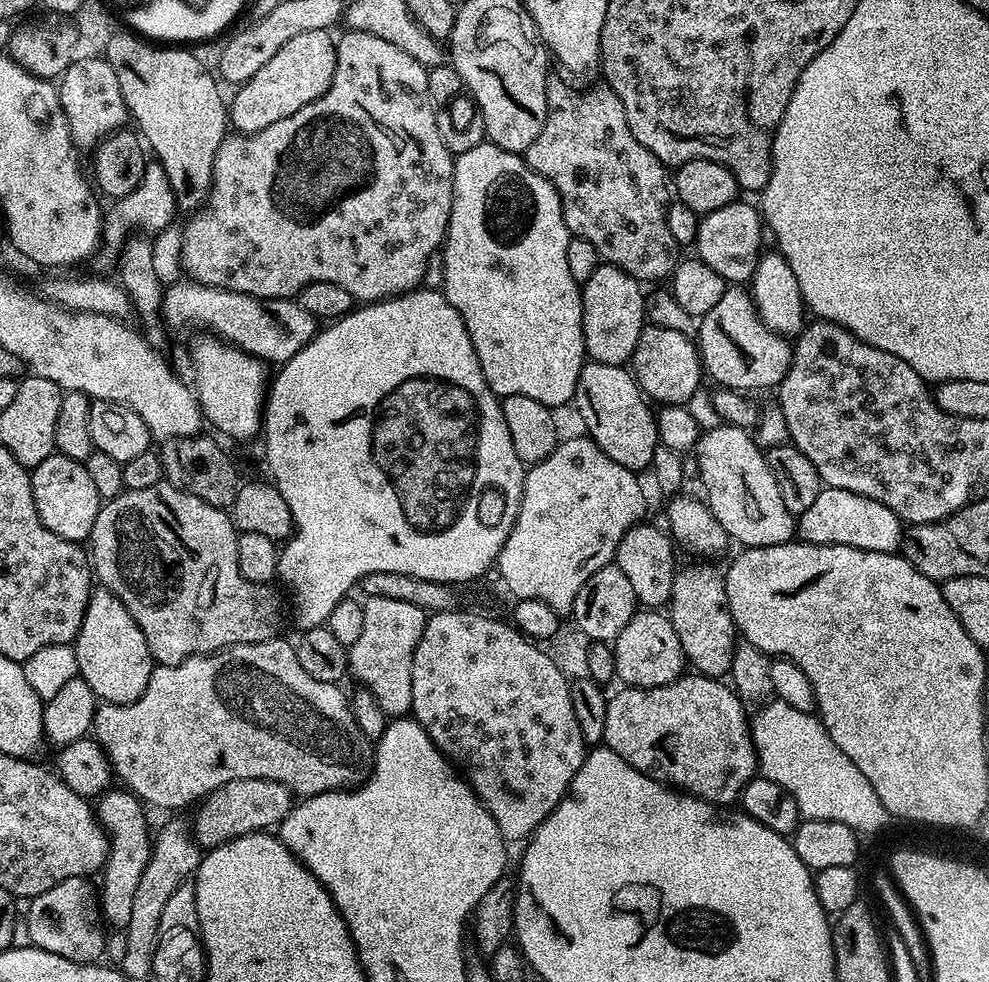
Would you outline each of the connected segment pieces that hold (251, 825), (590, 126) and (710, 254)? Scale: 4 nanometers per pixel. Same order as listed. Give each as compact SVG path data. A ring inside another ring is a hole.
M238 779L216 788L204 798L192 820L192 830L197 843L211 850L234 837L277 827L288 816L293 803L293 793L282 783L270 779Z
M549 83L546 122L538 138L530 142L522 155L534 171L545 176L558 190L569 233L590 242L603 263L618 266L641 282L667 281L671 277L682 259L682 245L670 234L668 225L670 172L634 138L626 122L626 110L622 110L622 102L611 88L601 86L589 92L575 92L568 84Z
M737 198L718 210L703 213L694 245L695 255L699 260L706 262L706 266L710 266L714 274L718 274L732 286L744 286L751 281L762 255L760 243L764 236L766 237L766 225L761 209L755 203L743 204L742 200Z

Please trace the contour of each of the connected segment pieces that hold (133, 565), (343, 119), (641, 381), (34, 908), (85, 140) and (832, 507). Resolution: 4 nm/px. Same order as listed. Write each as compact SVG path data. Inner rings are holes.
M161 482L154 486L146 486L146 490L125 490L114 499L101 503L98 518L94 518L94 526L90 537L90 563L94 576L103 587L108 588L130 610L130 618L138 622L142 634L146 638L146 646L150 650L156 664L180 664L191 656L207 656L210 652L219 652L235 644L253 644L275 640L280 632L280 600L276 597L275 587L267 584L255 584L242 578L242 570L238 570L238 533L232 524L231 515L218 506L210 506L210 502L202 502L202 498L194 498L194 494L186 494L174 485Z
M345 31L344 37L336 40L336 65L334 66L334 78L322 94L314 102L302 106L290 118L282 118L274 122L274 126L266 126L266 130L254 132L251 134L228 134L225 135L224 141L218 146L218 154L214 158L214 170L212 171L212 189L208 191L208 198L204 201L199 210L193 211L192 216L184 224L184 233L180 236L180 264L185 268L187 275L191 279L197 280L200 284L214 286L215 288L225 288L231 292L241 292L247 296L257 296L263 300L286 300L295 297L304 287L310 286L314 282L334 282L342 289L348 290L352 295L353 301L356 302L375 302L377 300L386 300L390 296L401 296L404 292L413 292L415 288L421 287L425 283L424 275L428 272L428 263L432 260L432 255L437 255L438 249L443 245L444 237L448 234L448 219L452 209L452 165L454 163L454 154L442 142L442 134L438 134L438 122L436 121L436 109L432 107L430 90L428 89L428 68L418 63L410 54L406 54L398 46L386 42L386 38L378 38L369 32Z
M649 323L638 338L638 346L634 350L630 361L630 371L636 377L640 391L649 401L661 400L664 406L684 406L693 395L701 391L700 376L702 377L702 361L693 337L677 332L677 330L664 329L660 325Z
M89 877L66 878L29 901L24 921L33 947L46 949L68 961L97 963L105 955L106 930L99 914L98 892Z
M88 56L85 60L76 58L58 80L60 105L68 119L73 145L80 150L95 149L105 137L121 131L127 125L124 123L130 120L128 107L118 86L118 74L114 74L107 60L96 56Z
M821 487L818 498L796 522L796 536L805 544L837 544L854 546L871 552L896 552L901 547L906 531L905 525L890 506L874 502L862 494L850 490Z

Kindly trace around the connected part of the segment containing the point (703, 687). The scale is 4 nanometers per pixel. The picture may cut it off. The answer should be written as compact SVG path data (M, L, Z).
M682 674L674 682L657 688L621 687L621 692L608 700L603 743L652 780L675 786L712 804L728 806L739 801L741 792L758 772L750 716L744 713L746 708L740 697L723 679L688 675Z

